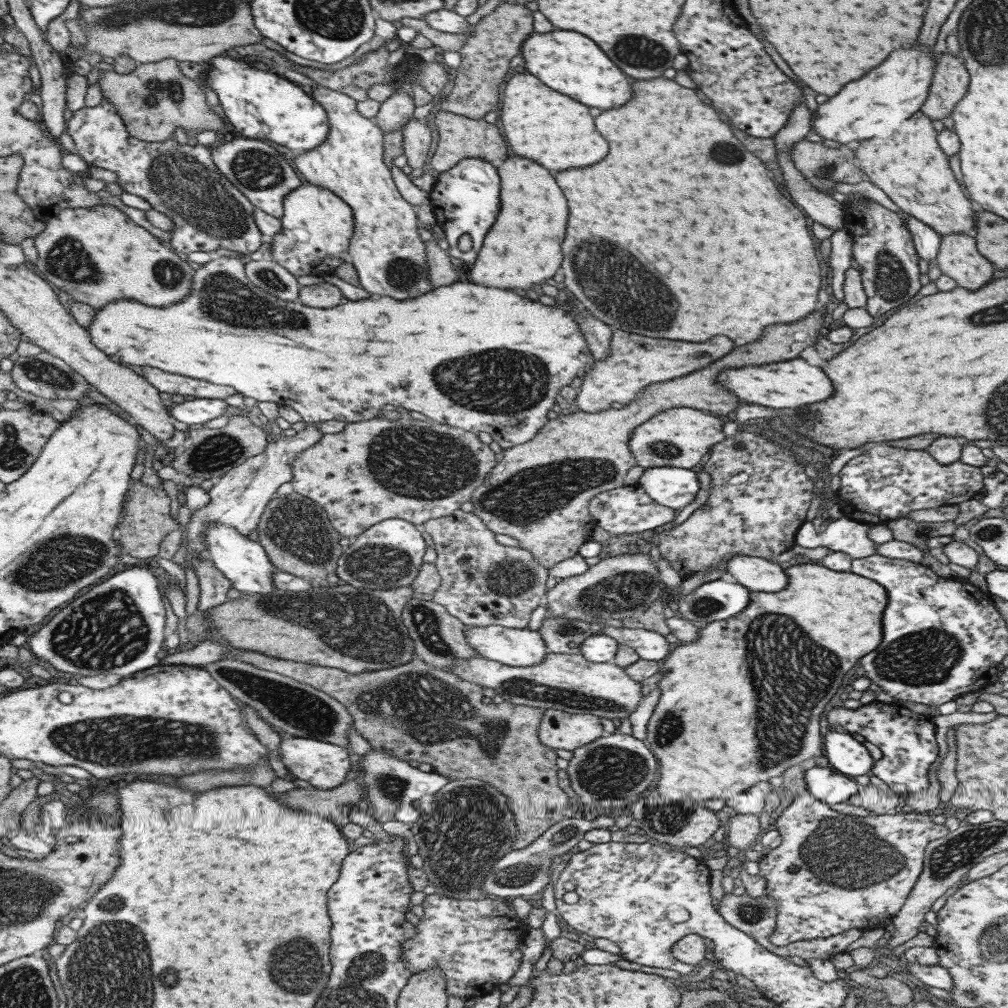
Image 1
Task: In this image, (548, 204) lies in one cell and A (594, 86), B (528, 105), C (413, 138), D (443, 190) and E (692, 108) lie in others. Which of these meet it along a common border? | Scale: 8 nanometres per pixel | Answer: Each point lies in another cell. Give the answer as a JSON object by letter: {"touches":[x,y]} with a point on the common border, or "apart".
{"A":"apart","B":{"touches":[535,162]},"C":"apart","D":{"touches":[495,216]},"E":{"touches":[565,219]}}

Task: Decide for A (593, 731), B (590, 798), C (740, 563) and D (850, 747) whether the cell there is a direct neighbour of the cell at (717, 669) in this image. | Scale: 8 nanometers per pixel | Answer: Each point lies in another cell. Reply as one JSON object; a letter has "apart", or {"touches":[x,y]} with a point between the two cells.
{"A":"apart","B":{"touches":[650,752]},"C":{"touches":[772,591]},"D":{"touches":[822,753]}}

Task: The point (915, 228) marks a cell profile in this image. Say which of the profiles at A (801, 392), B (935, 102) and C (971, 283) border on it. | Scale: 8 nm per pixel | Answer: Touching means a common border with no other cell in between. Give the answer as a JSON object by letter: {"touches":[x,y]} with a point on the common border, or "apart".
{"A":"apart","B":"apart","C":{"touches":[936,250]}}

